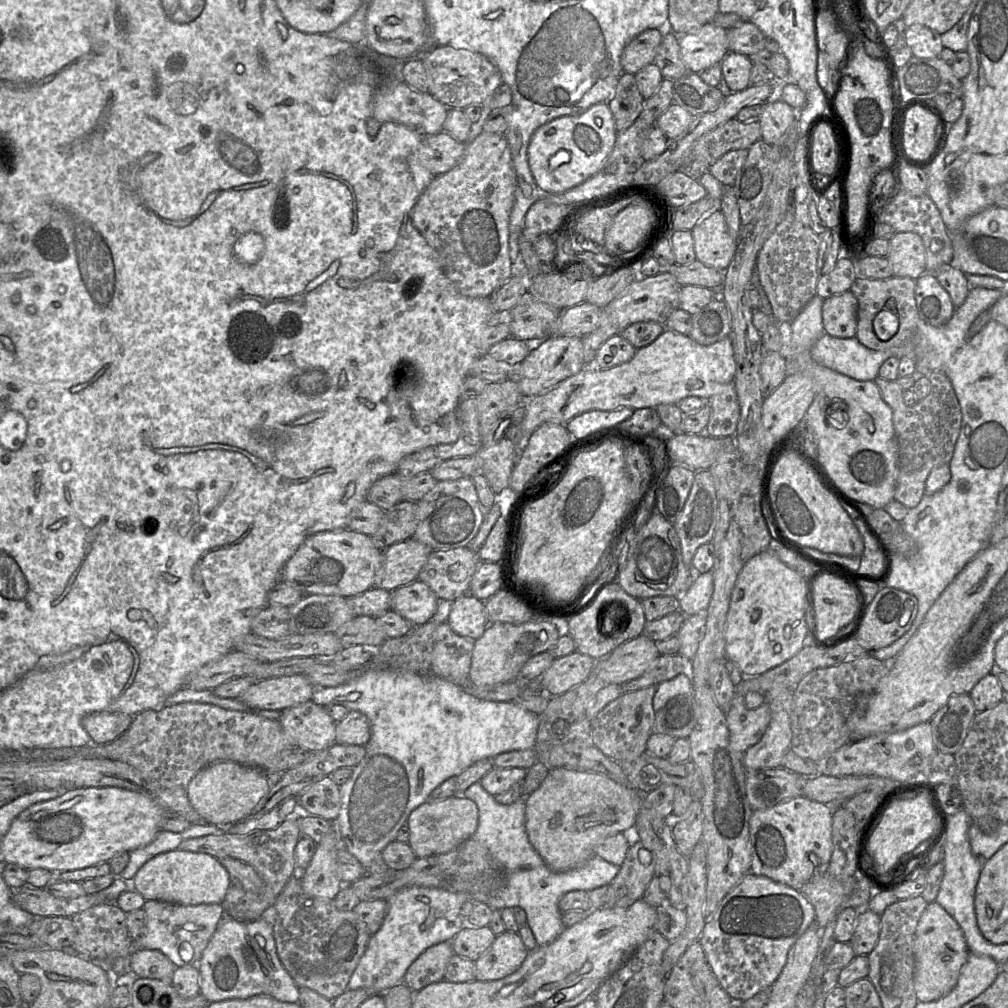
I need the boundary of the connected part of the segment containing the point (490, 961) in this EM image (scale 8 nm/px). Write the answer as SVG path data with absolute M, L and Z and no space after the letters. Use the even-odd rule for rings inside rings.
M505 931L497 935L490 948L475 961L475 980L498 980L513 974L528 953L518 933Z

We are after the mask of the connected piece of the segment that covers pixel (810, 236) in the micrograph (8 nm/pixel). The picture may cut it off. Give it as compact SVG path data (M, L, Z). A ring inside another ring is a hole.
M788 201L788 208L785 217L783 220L778 224L775 231L772 233L772 235L766 240L763 247L758 253L757 261L756 261L756 274L758 276L758 279L761 283L762 288L765 291L765 294L769 300L770 303L770 312L773 314L773 316L776 318L776 320L779 323L790 323L797 315L798 313L804 308L804 306L815 296L816 294L816 286L819 280L819 273L818 273L818 255L820 250L820 236L816 234L811 227L804 226L802 223L800 223L793 213L793 208L790 207L789 201Z

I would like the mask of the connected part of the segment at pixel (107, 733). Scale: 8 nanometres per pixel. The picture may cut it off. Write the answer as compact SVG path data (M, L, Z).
M97 712L82 718L82 726L92 744L107 744L118 738L130 726L134 716L122 712Z

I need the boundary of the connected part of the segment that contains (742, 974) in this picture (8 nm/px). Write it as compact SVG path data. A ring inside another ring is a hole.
M749 872L707 919L699 941L722 988L733 1001L743 1002L772 986L787 962L789 949L815 918L814 906L801 891Z

